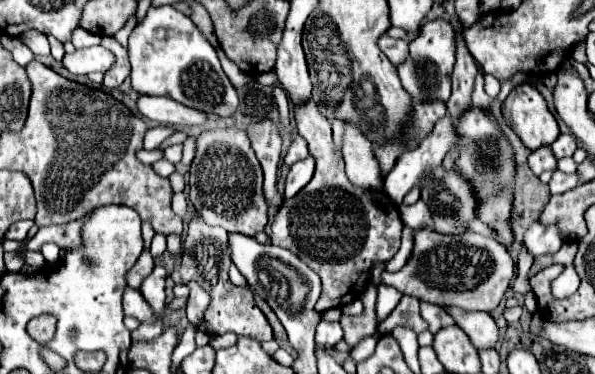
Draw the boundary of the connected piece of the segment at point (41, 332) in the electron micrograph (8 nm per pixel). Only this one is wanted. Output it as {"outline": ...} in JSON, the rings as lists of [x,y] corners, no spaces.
{"outline":[[[43,314],[43,316],[37,316],[37,318],[33,318],[31,322],[29,322],[29,334],[31,334],[31,338],[35,338],[39,344],[45,344],[45,342],[49,342],[51,340],[51,336],[55,334],[55,316],[47,316],[47,314]]]}

